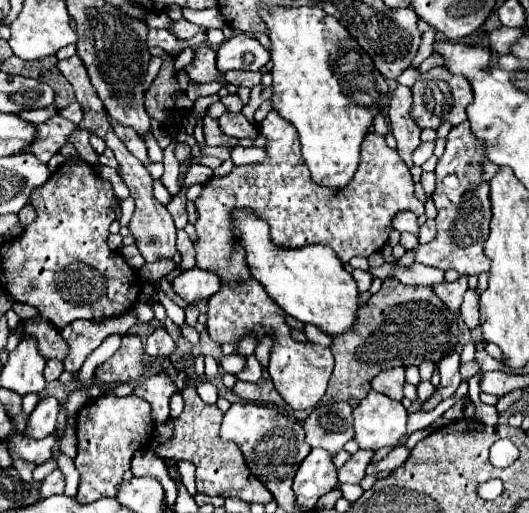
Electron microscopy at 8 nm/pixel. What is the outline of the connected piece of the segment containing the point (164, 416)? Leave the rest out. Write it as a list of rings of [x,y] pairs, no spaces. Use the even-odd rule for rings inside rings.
[[[155,374],[137,384],[135,396],[147,400],[153,410],[153,422],[163,424],[169,420],[169,396],[175,392],[175,384],[167,374]]]

